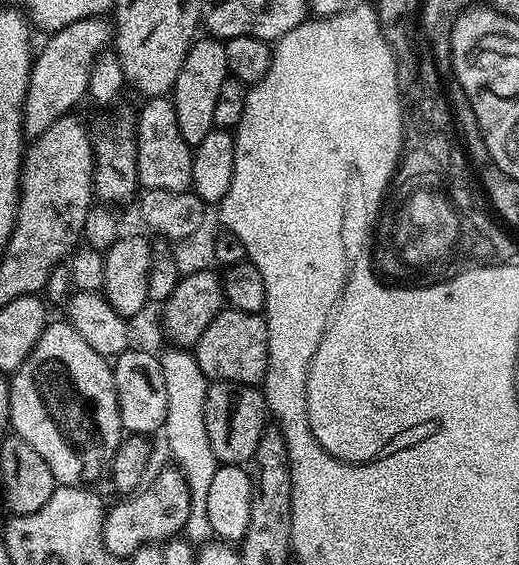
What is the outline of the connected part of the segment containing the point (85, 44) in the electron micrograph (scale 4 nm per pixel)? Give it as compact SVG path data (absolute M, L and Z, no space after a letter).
M106 16L77 19L69 27L61 27L50 34L43 50L34 54L31 62L29 87L23 104L23 135L34 139L41 136L57 119L68 116L82 97L88 96L89 71L97 57L112 44L113 25Z

